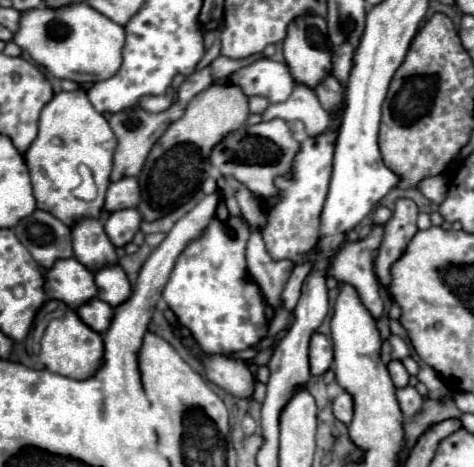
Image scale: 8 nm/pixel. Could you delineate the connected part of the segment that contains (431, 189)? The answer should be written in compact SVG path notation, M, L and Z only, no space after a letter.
M442 175L438 177L428 177L426 181L422 181L422 185L418 185L420 191L436 205L440 205L444 199L446 199L446 193L448 193L448 183Z

